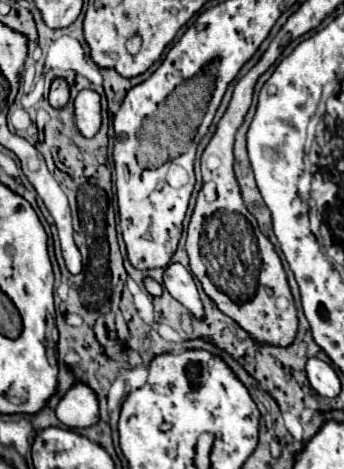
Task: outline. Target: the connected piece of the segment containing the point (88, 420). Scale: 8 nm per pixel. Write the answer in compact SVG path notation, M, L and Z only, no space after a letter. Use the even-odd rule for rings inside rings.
M76 383L58 403L56 417L66 427L90 427L98 421L98 401L86 383Z

